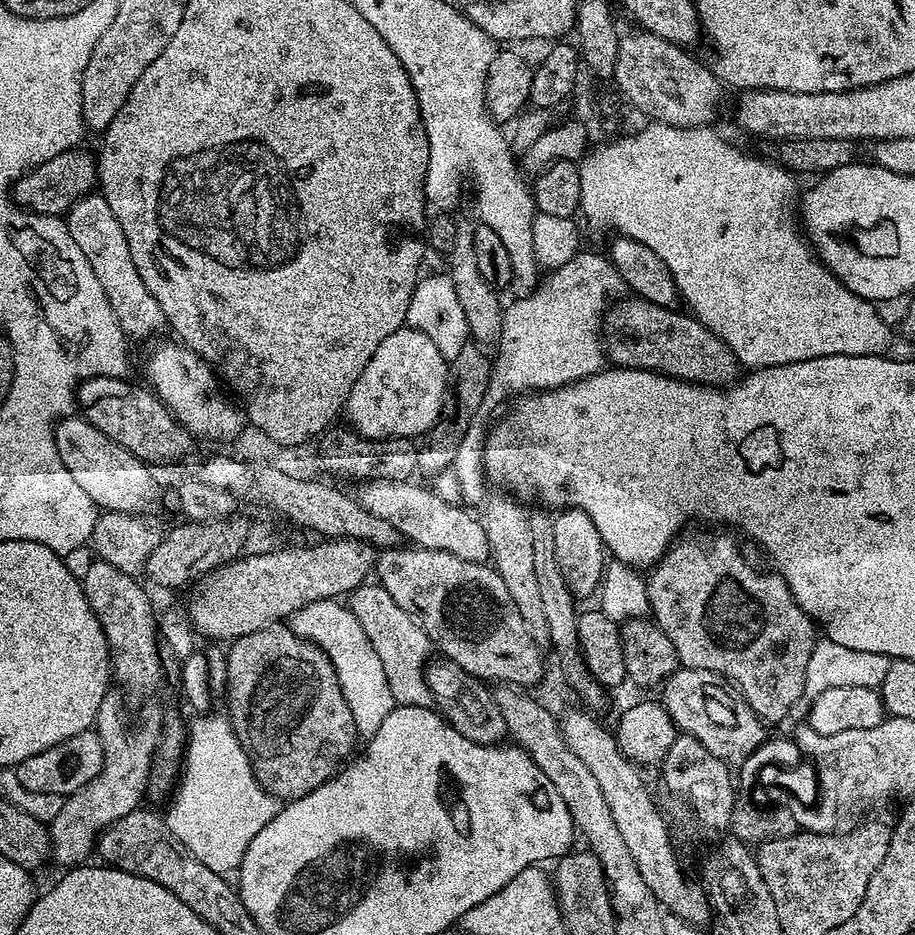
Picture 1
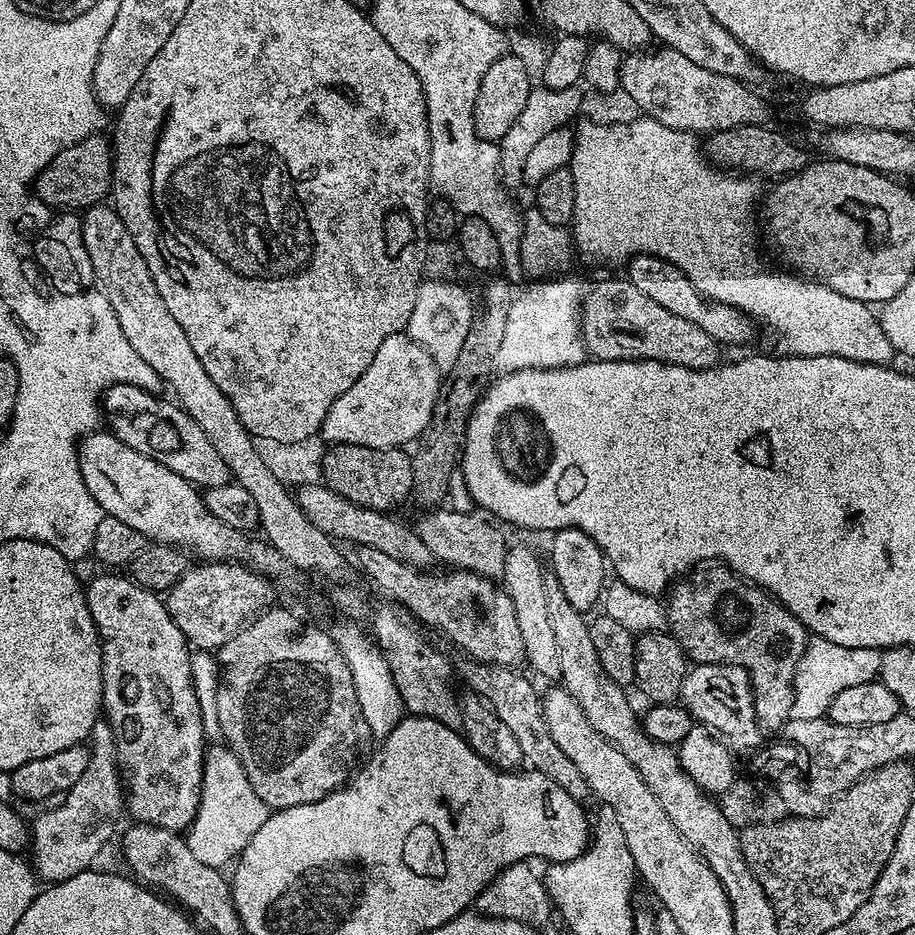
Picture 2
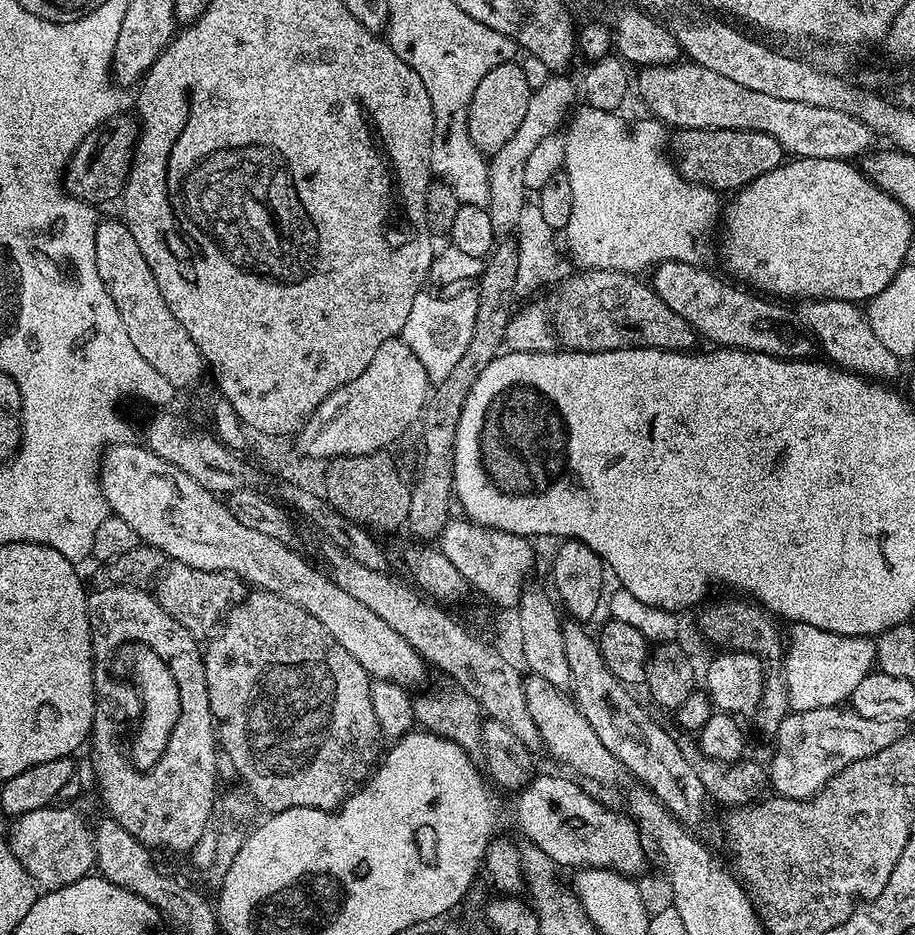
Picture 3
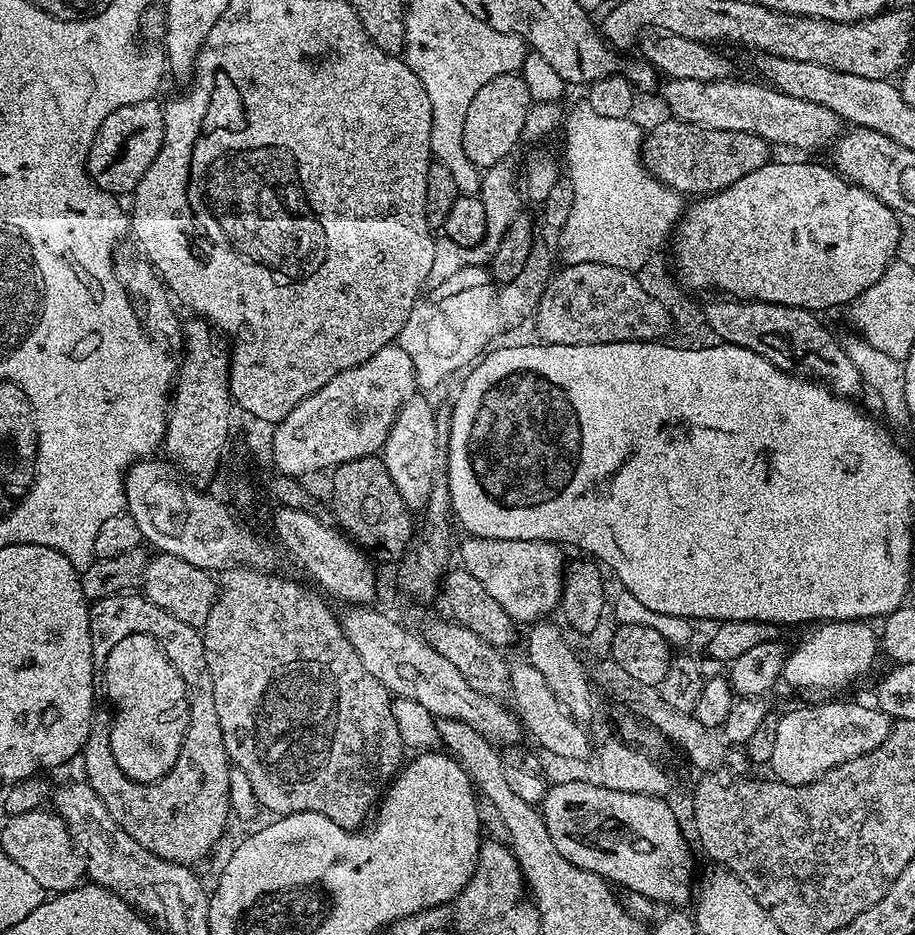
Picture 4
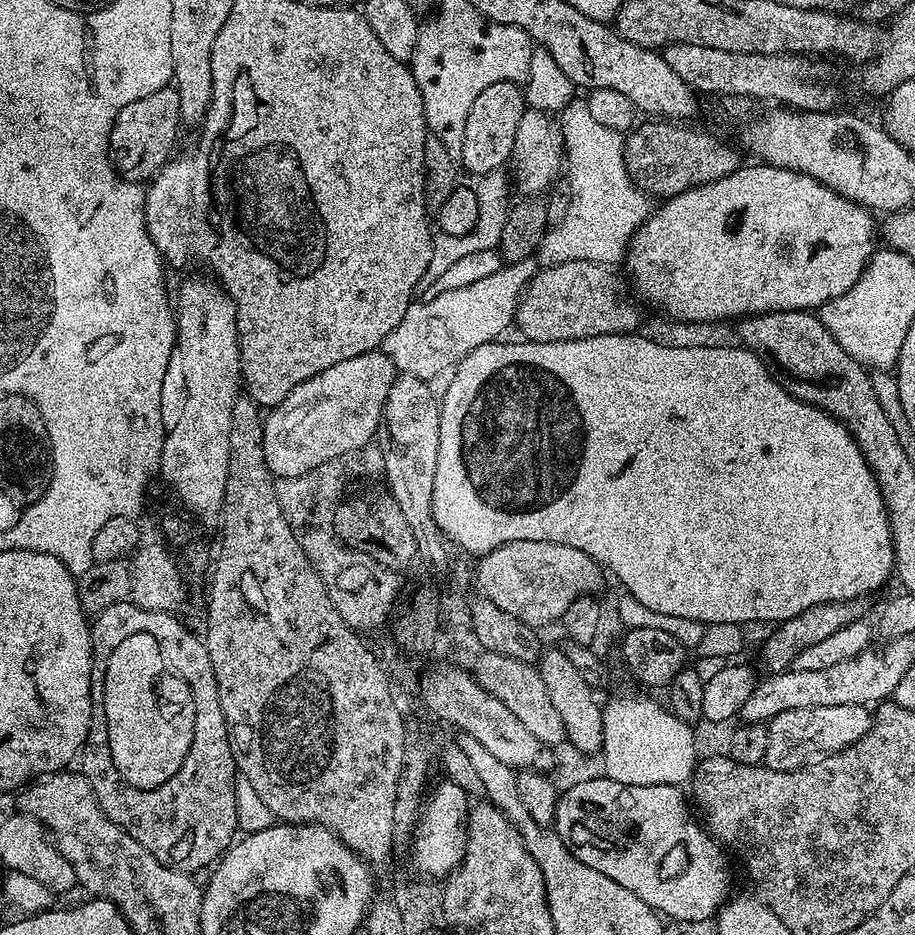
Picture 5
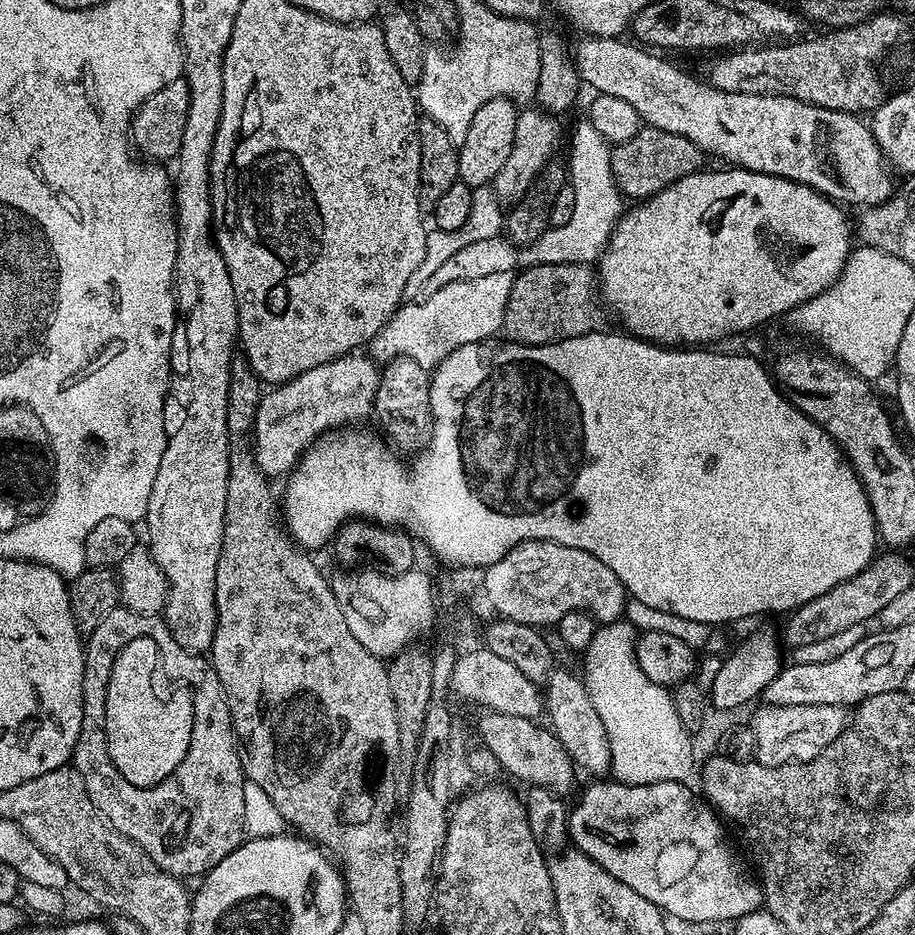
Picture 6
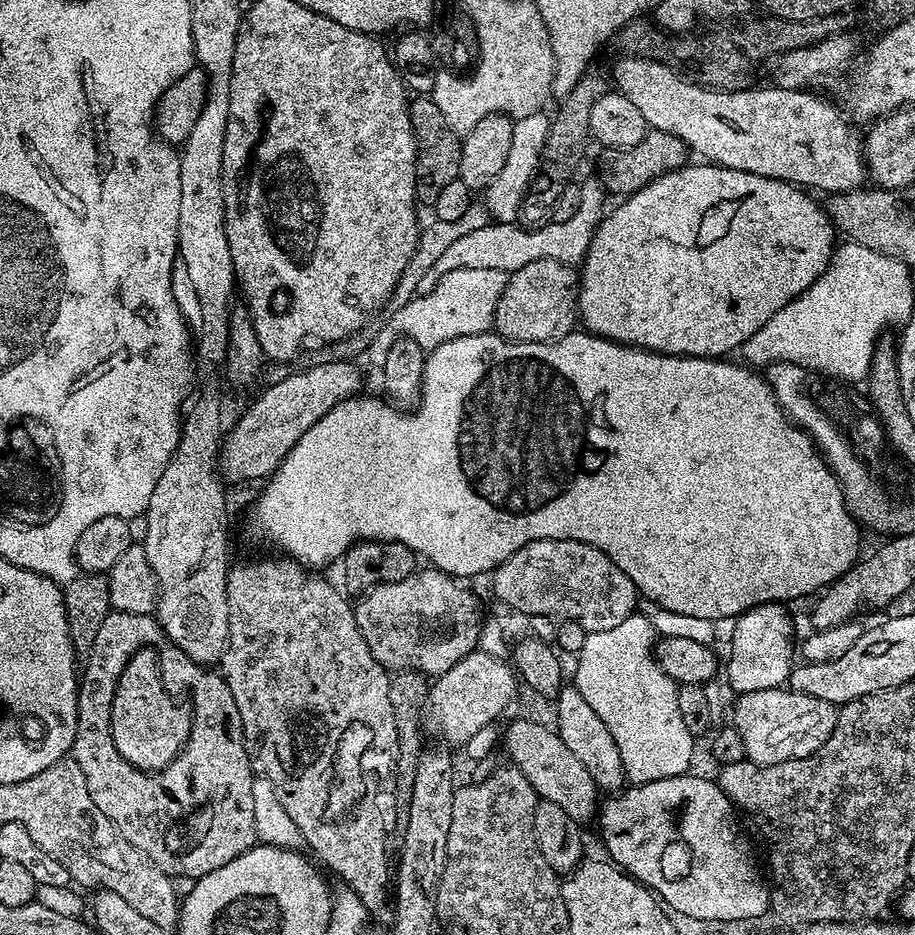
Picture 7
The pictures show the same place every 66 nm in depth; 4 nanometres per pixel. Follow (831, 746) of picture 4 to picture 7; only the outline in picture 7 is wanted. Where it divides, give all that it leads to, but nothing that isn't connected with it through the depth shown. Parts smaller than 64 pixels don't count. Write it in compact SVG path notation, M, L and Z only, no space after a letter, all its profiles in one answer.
M790 686L754 690L735 697L736 709L731 723L742 734L746 757L754 764L777 764L801 760L817 752L830 738L836 725L837 705L810 694L796 692Z

